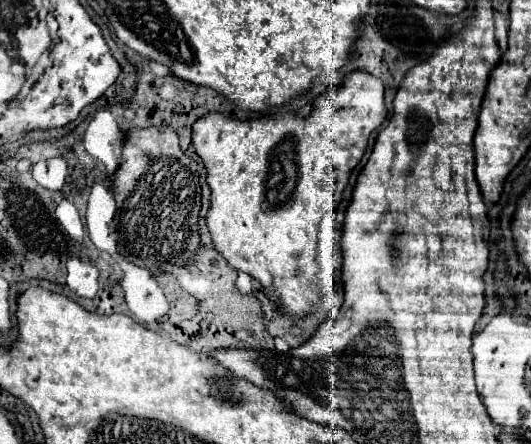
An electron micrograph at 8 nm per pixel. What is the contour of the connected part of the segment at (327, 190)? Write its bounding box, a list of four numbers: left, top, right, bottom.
[193,71,387,317]

